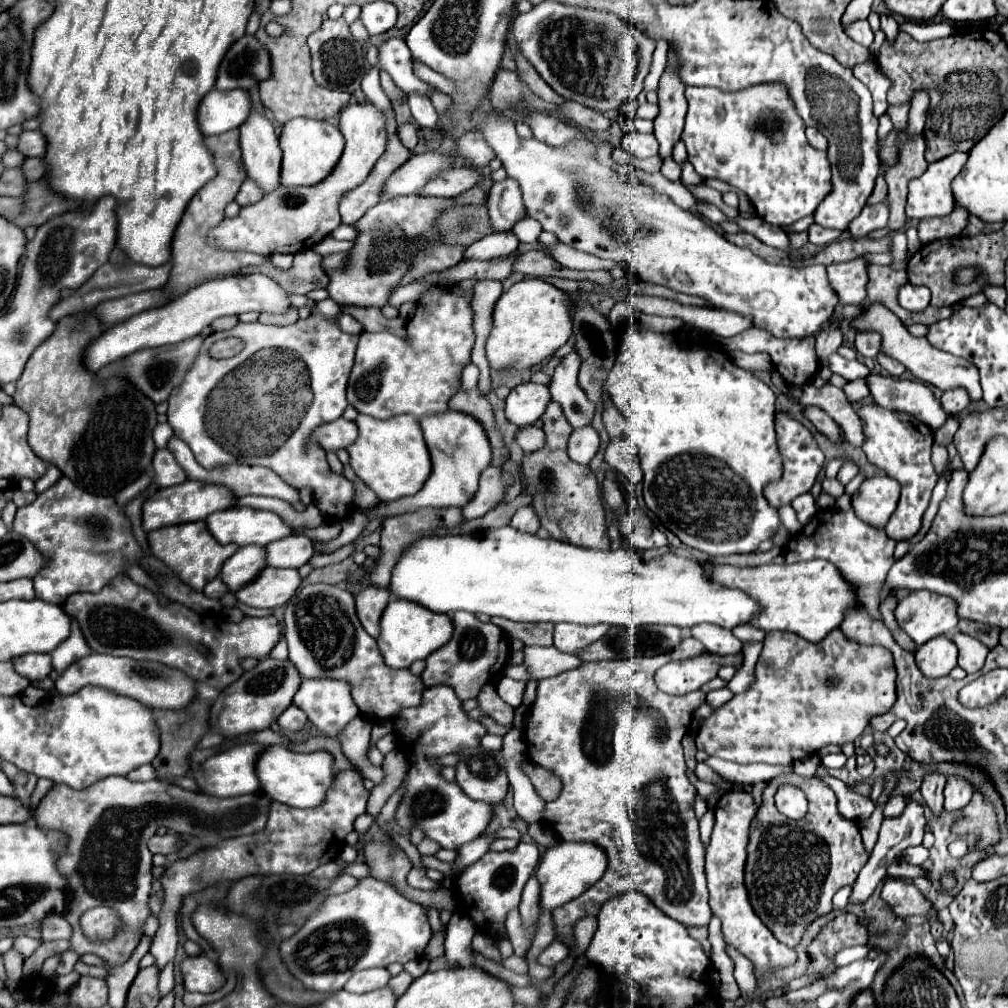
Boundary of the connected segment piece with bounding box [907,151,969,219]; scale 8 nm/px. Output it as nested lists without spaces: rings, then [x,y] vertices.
[[[955,151],[953,155],[931,163],[921,177],[913,179],[909,183],[907,217],[925,219],[949,215],[957,207],[951,191],[951,181],[963,169],[967,157],[969,153]]]

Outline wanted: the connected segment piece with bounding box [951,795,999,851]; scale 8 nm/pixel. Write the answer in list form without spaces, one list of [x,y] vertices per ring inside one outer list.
[[[973,795],[971,803],[963,809],[963,813],[965,819],[957,819],[952,825],[951,830],[954,834],[973,833],[976,837],[976,851],[987,851],[999,841],[995,809],[981,795]]]

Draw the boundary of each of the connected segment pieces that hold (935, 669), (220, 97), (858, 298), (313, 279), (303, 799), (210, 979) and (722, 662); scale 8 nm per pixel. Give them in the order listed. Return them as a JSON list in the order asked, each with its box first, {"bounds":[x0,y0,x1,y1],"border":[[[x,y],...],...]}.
[{"bounds":[915,635,957,677],"border":[[[939,635],[917,649],[915,661],[927,677],[949,675],[949,671],[957,665],[957,645],[949,637]]]},{"bounds":[199,89,251,135],"border":[[[245,89],[209,91],[199,105],[199,127],[205,135],[237,129],[251,113],[251,95]]]},{"bounds":[827,257,869,303],"border":[[[857,257],[847,263],[837,263],[827,267],[829,283],[839,295],[839,303],[863,303],[867,299],[867,267],[869,263],[863,257]]]},{"bounds":[219,251,327,295],"border":[[[303,251],[303,253],[295,255],[293,267],[287,271],[277,271],[271,265],[265,265],[265,267],[245,267],[245,271],[219,275],[219,277],[231,277],[231,275],[241,275],[241,273],[267,275],[277,285],[281,285],[283,291],[299,293],[299,295],[305,295],[313,289],[323,289],[327,285],[327,277],[325,277],[325,271],[321,267],[321,257],[313,251]]]},{"bounds":[257,745,335,809],"border":[[[269,745],[269,749],[259,755],[257,777],[261,781],[261,791],[273,797],[275,801],[301,809],[317,807],[325,801],[325,793],[329,791],[335,779],[333,755],[327,751],[319,751],[319,761],[313,761],[313,753],[297,753],[281,745]]]},{"bounds":[179,955,225,993],"border":[[[207,955],[185,957],[179,965],[183,975],[185,991],[193,993],[213,993],[225,985],[225,977],[215,961]]]},{"bounds":[657,655,741,695],"border":[[[699,655],[683,661],[671,661],[657,669],[657,687],[669,695],[687,695],[701,689],[703,683],[715,677],[715,667],[735,665],[741,667],[741,655],[719,657],[719,655]]]}]

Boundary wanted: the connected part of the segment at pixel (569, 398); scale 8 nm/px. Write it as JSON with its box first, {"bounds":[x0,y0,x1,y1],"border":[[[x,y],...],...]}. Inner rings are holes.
{"bounds":[549,351,595,429],"border":[[[571,351],[569,355],[561,359],[549,383],[553,401],[561,405],[563,415],[567,417],[573,429],[591,425],[593,415],[595,415],[595,405],[587,399],[585,391],[577,385],[579,365],[581,365],[579,355]]]}

